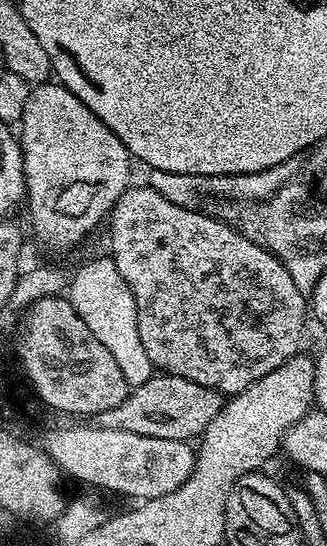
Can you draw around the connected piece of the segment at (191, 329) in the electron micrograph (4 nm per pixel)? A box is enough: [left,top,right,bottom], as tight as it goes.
[107,184,307,395]

